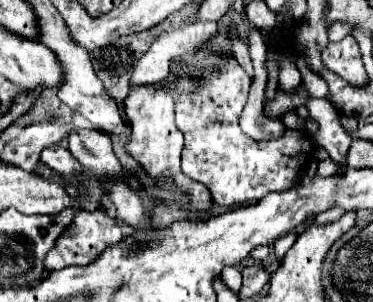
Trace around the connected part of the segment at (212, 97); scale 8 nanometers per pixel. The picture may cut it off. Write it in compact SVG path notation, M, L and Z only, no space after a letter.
M220 57L216 61L220 63L220 69L216 73L206 71L208 79L198 91L180 93L176 97L176 127L184 133L184 139L186 139L184 151L182 151L182 173L194 181L204 183L208 187L214 203L218 203L220 207L234 207L234 205L242 205L252 199L258 201L264 195L268 195L270 191L290 189L294 185L296 177L300 177L304 173L304 167L306 167L314 147L310 147L310 141L302 139L300 133L290 131L290 129L284 137L274 139L274 141L254 141L248 135L244 135L238 125L238 119L246 105L250 77L232 59Z

